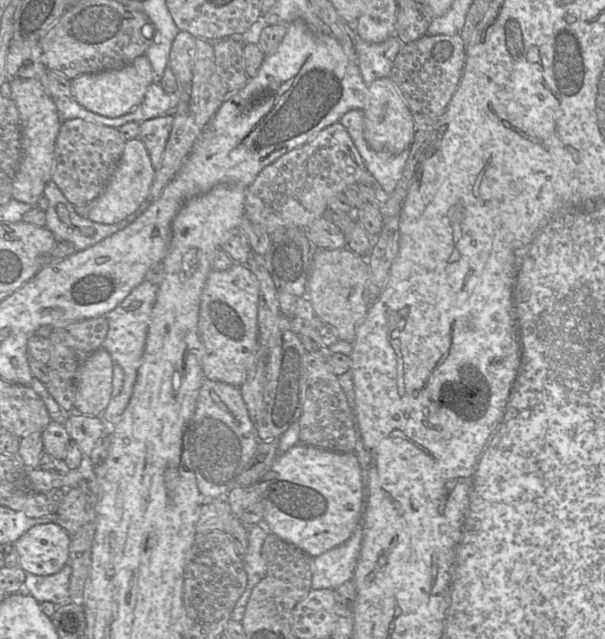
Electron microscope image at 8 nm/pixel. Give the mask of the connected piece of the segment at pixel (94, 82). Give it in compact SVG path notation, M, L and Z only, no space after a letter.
M146 54L138 56L128 65L99 73L87 73L71 80L72 97L84 108L110 118L122 116L143 100L148 86L153 83L152 67Z

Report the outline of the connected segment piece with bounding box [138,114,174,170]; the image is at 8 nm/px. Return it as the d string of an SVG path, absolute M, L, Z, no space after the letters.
M164 114L139 123L138 138L144 143L155 170L160 167L174 117Z

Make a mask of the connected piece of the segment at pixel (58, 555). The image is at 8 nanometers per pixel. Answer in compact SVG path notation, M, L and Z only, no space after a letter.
M58 524L35 525L14 543L19 567L40 576L55 574L68 563L70 543L71 536Z

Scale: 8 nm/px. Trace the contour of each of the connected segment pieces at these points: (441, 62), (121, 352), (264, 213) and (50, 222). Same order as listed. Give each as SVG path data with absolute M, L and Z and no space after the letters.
M460 34L424 35L402 44L389 77L413 116L415 131L433 126L444 114L460 84L466 57L466 46Z
M144 280L134 287L119 305L105 315L109 329L102 343L102 348L110 353L114 363L123 368L124 372L124 382L120 393L111 398L108 406L101 414L101 418L107 426L113 426L119 422L130 401L145 348L151 311L156 300L157 290L158 286L156 284Z
M340 123L327 126L304 145L297 147L264 167L254 181L246 187L244 216L260 225L269 234L278 228L302 227L306 229L329 210L331 198L352 184L356 184L366 170L362 157L346 128Z
M53 181L45 185L43 196L48 199L48 207L45 210L46 227L53 233L56 241L69 241L76 251L85 250L124 229L150 205L146 199L124 220L114 224L102 224L79 216Z

